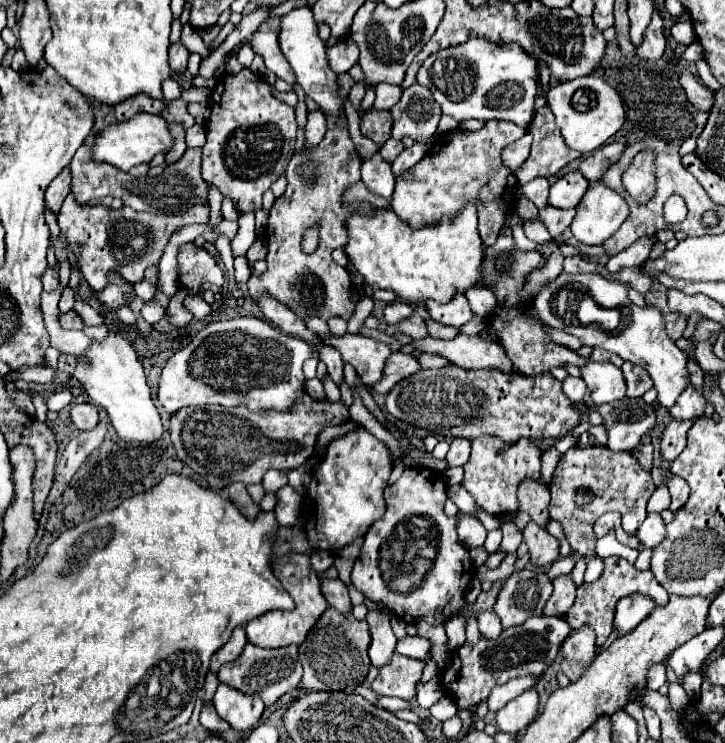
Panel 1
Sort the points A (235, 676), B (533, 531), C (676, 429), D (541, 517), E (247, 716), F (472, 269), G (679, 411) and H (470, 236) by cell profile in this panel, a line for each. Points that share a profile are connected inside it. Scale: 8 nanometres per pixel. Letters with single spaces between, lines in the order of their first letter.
A
B
C
D
E
F H
G

